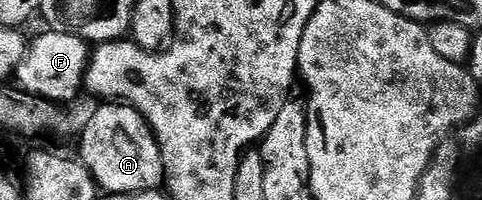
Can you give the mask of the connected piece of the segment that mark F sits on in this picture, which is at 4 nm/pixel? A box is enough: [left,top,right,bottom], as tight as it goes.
[16,29,92,105]

